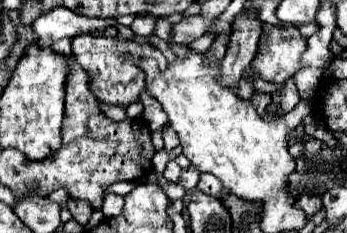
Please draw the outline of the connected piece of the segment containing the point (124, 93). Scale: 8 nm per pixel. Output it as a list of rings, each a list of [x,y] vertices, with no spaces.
[[[80,34],[72,38],[72,54],[80,68],[88,72],[90,78],[90,90],[94,90],[94,96],[104,104],[118,104],[118,106],[130,106],[132,102],[140,100],[140,94],[146,88],[144,72],[130,62],[130,56],[144,56],[154,58],[160,66],[160,70],[166,66],[166,58],[160,50],[152,46],[140,46],[140,44],[122,44],[116,38],[106,38],[102,34]]]

